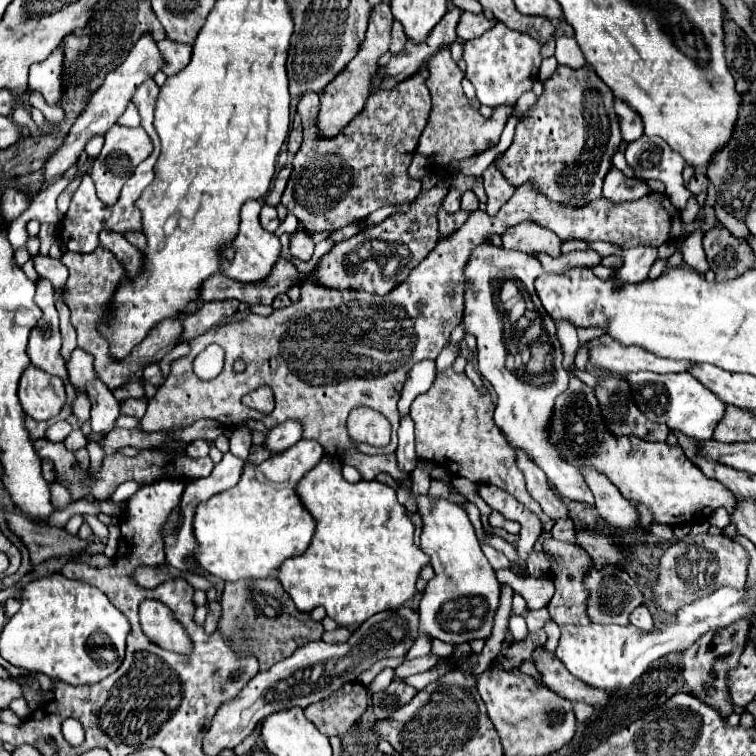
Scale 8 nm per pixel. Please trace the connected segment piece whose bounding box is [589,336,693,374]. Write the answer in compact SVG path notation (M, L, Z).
M601 336L591 340L589 348L589 358L605 372L611 374L629 374L629 372L639 372L639 370L649 370L649 372L687 372L691 362L681 362L681 360L665 360L657 358L655 354L647 352L641 346L621 346L615 338Z

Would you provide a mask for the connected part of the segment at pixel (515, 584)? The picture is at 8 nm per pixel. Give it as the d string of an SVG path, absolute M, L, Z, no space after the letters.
M505 568L505 570L499 570L497 580L501 584L511 586L515 592L523 594L527 606L533 608L533 610L547 606L549 600L553 598L553 592L555 592L553 582L551 582L549 576L541 576L541 578L531 578L531 576L519 578L509 568Z

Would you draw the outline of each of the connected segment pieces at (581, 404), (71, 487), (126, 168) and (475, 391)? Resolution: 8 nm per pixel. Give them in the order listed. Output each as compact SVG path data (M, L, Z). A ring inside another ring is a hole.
M571 376L569 388L555 402L555 416L551 422L549 442L553 446L557 446L557 450L569 464L573 464L577 468L593 466L593 468L601 470L621 490L621 494L625 498L629 498L629 502L633 502L633 506L645 504L655 514L655 520L659 524L673 524L673 518L677 522L693 522L693 520L711 516L717 508L725 508L731 516L737 508L737 498L733 496L733 492L729 492L721 482L707 478L693 462L689 462L685 458L685 454L679 446L667 446L665 442L645 442L645 440L631 438L631 436L615 438L613 434L609 434L601 420L593 388L589 388L575 376Z
M45 438L33 442L35 446L35 452L41 456L41 458L51 458L53 464L55 464L55 482L63 484L69 492L71 492L71 500L77 502L85 496L93 496L95 500L107 500L113 496L115 488L127 480L137 480L137 482L143 482L143 484L151 484L155 478L153 474L161 474L161 470L169 470L171 478L205 478L211 474L213 470L213 462L211 458L197 458L197 460L191 460L189 456L185 454L179 454L179 452L167 452L167 450L141 450L137 458L127 458L123 454L107 454L101 462L101 468L91 474L91 468L89 470L81 470L79 462L75 460L75 454L69 452L63 444L55 444L55 442L47 442Z
M111 126L105 134L105 144L101 154L97 156L93 170L91 170L91 178L95 182L97 188L97 196L103 204L115 204L119 198L119 192L125 184L125 180L135 172L135 168L153 152L153 144L149 140L149 136L145 134L145 130L139 128L127 128L127 126Z
M453 368L444 372L436 370L433 386L417 396L410 407L410 417L415 422L415 450L421 460L429 460L449 468L455 476L463 476L477 484L495 484L497 488L515 496L525 508L535 512L543 524L544 538L551 538L554 520L531 498L525 488L525 478L517 470L517 460L511 446L505 442L501 430L493 422L495 404L489 390L479 390L467 374L457 374Z

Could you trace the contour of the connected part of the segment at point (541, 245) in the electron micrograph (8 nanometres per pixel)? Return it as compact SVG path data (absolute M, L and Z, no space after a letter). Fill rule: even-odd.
M523 222L519 226L509 228L501 236L501 240L507 250L519 250L529 256L561 256L561 238L557 238L553 230L547 230L545 226L537 226L533 222Z

